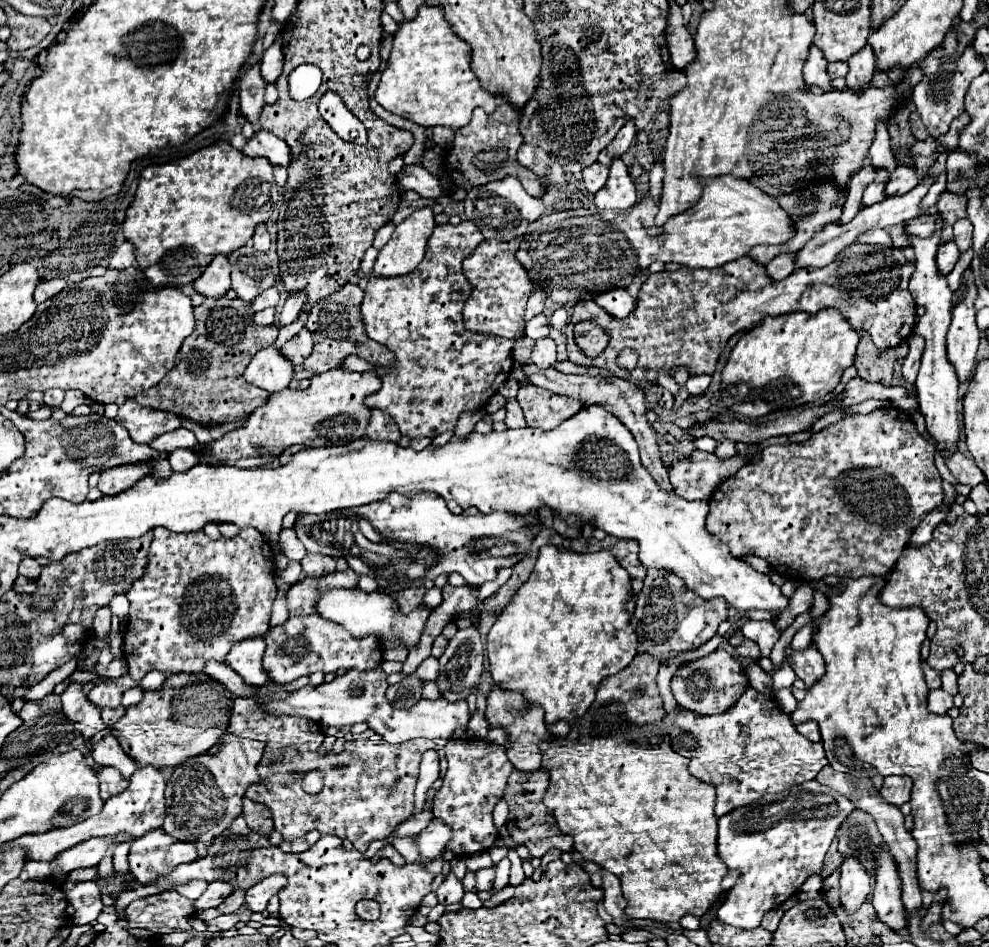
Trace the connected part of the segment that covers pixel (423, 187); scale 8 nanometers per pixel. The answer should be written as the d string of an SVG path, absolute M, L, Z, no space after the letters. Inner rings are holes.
M404 165L398 173L398 185L402 189L414 189L416 193L420 193L422 197L440 197L442 189L440 183L434 175L430 175L422 165Z

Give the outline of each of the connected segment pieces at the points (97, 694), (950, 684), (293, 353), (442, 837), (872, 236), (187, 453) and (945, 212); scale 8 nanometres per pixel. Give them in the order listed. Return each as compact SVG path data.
M122 675L114 683L98 683L98 685L94 685L94 689L88 693L88 699L92 703L96 703L98 707L118 707L122 693L126 689L138 687L138 685L140 685L138 681L132 681L128 675Z
M950 669L950 671L942 671L942 689L948 691L950 695L956 695L958 689L956 689L956 673Z
M304 327L298 335L294 335L280 351L286 355L286 359L290 359L290 363L294 365L302 365L304 359L312 353L312 333Z
M432 819L432 823L422 833L414 835L412 841L418 847L422 859L424 857L434 859L434 857L440 857L444 853L444 847L450 841L450 837L452 837L450 827L438 819Z
M876 228L866 231L864 235L858 237L858 243L868 243L868 245L884 245L884 247L892 247L892 239L884 229Z
M176 449L168 455L168 461L172 465L172 471L186 471L202 461L202 453L196 449Z
M944 191L936 203L938 211L940 211L940 217L946 221L946 223L954 223L956 219L964 217L966 215L966 203L968 203L968 197L966 195L954 195L950 191Z

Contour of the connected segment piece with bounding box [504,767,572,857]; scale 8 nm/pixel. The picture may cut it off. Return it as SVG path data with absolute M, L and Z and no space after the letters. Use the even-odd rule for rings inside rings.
M540 767L534 773L524 773L514 769L508 777L508 785L504 791L504 799L508 801L510 815L506 821L506 827L510 831L510 837L516 845L526 845L532 853L532 857L542 857L550 847L558 847L560 851L572 849L572 839L568 835L562 835L558 831L558 825L554 823L554 817L546 811L546 805L542 803L542 797L548 787L548 771Z

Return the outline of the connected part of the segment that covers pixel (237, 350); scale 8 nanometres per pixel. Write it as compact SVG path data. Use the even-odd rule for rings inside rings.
M204 299L202 305L194 307L194 317L196 317L196 327L192 331L192 335L188 335L176 355L176 365L174 369L162 379L162 383L158 383L158 387L152 387L150 391L144 391L142 395L136 397L138 405L144 407L152 407L152 409L162 409L162 411L170 411L176 413L180 417L198 421L206 427L210 425L220 425L220 423L238 423L244 421L256 407L260 407L268 393L246 383L242 379L242 371L244 367L250 363L250 359L262 349L274 343L276 335L278 335L278 327L276 325L268 325L268 327L260 327L254 325L252 321L254 311L250 309L250 303L242 301L242 299Z

